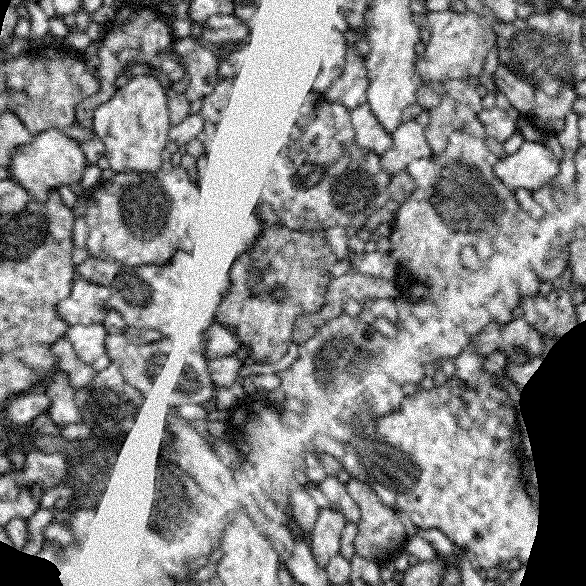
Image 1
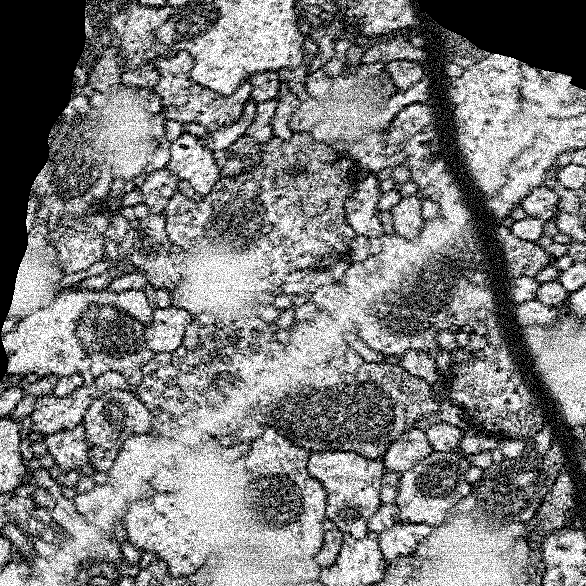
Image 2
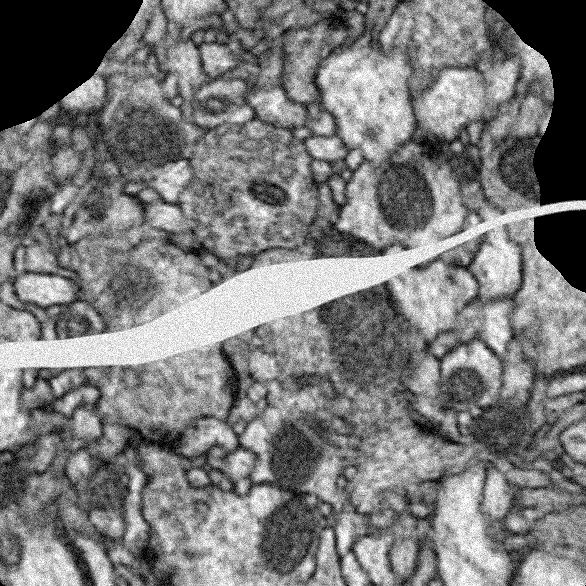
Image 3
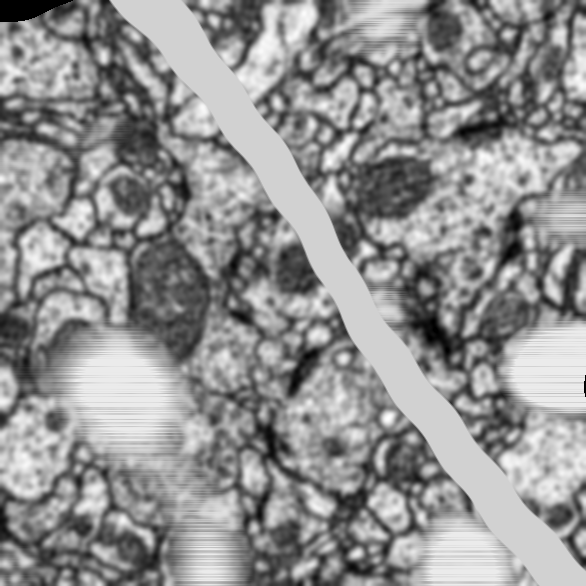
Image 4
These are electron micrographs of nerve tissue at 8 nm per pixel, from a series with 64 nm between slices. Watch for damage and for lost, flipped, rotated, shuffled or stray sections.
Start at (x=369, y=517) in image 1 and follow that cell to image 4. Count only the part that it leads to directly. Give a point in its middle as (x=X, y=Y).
(x=401, y=117)

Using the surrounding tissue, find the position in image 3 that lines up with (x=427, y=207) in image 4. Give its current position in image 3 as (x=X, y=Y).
(x=250, y=544)

